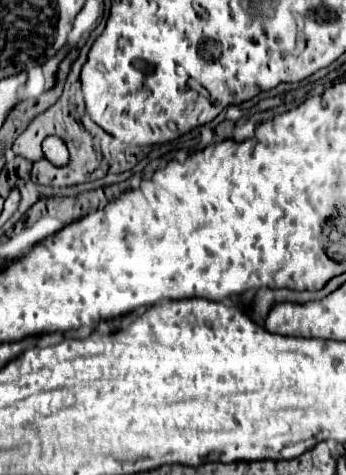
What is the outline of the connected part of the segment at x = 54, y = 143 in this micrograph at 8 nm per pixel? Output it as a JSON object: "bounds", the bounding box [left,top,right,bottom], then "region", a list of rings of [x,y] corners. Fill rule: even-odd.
{"bounds":[42,137,70,167],"region":[[[46,137],[46,141],[42,143],[42,149],[44,149],[46,159],[56,167],[66,167],[66,163],[70,161],[64,141],[58,137]]]}

